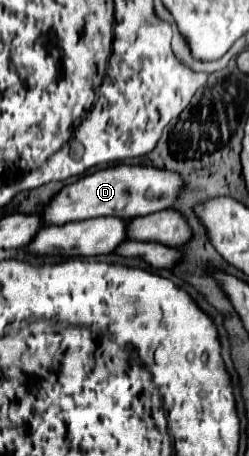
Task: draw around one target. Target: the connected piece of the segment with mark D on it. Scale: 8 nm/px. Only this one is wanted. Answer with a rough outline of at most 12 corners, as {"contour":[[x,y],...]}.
{"contour":[[117,165],[63,187],[43,223],[171,209],[183,177]]}

